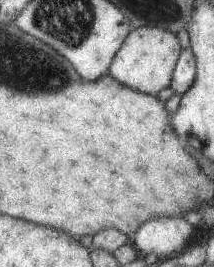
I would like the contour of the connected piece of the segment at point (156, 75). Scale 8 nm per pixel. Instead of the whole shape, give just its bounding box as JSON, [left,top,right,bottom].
[110,27,183,96]

